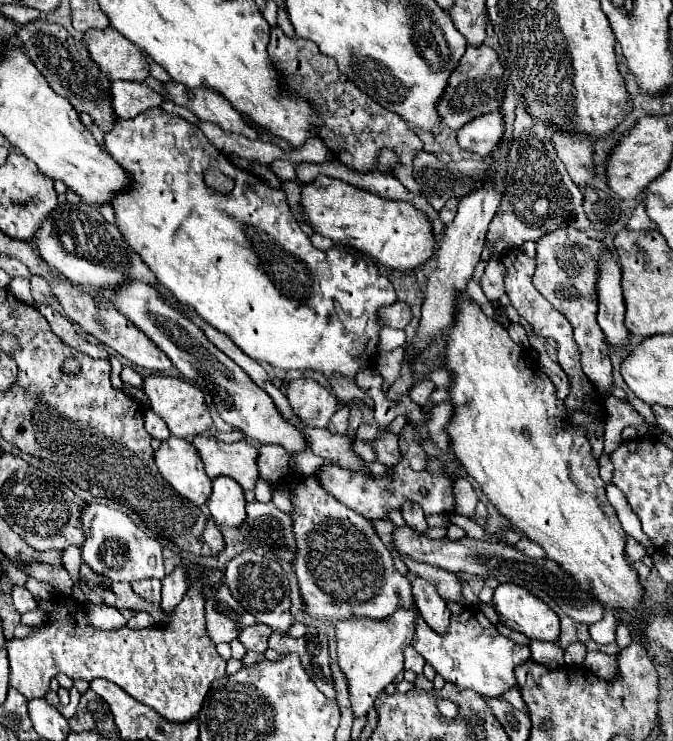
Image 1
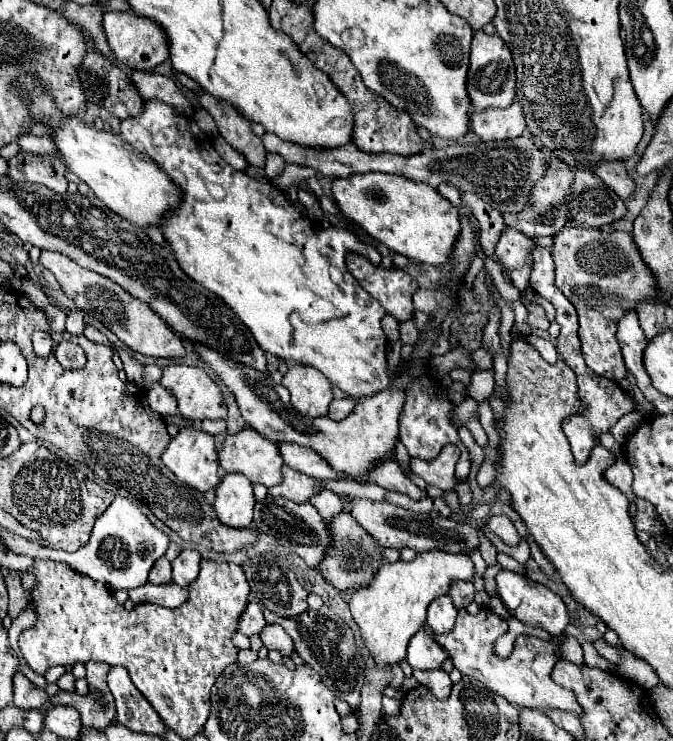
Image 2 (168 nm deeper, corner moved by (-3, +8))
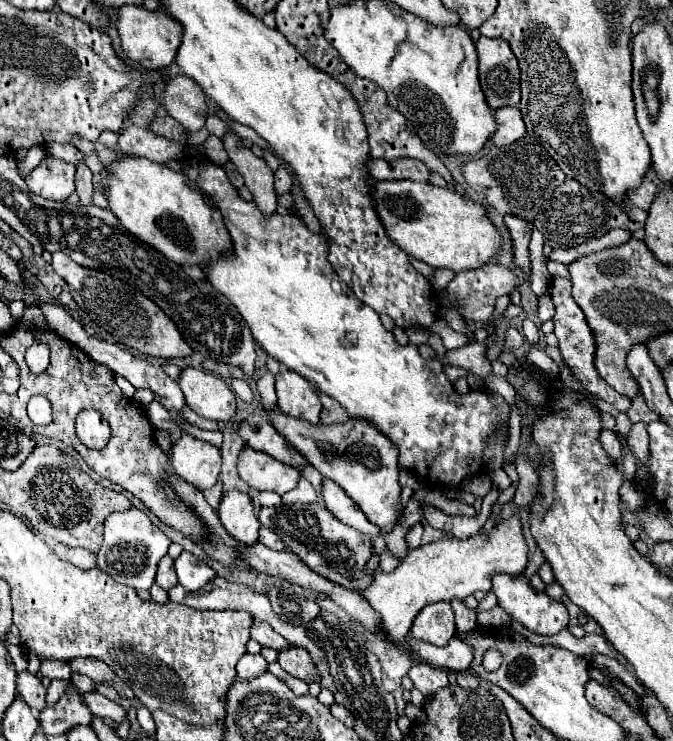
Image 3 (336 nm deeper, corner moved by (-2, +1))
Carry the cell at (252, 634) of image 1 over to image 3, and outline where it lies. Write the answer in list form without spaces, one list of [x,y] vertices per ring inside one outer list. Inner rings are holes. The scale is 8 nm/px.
[[[288,648],[288,652],[278,652],[278,664],[288,674],[292,674],[294,678],[300,678],[304,682],[320,680],[320,674],[304,648]]]

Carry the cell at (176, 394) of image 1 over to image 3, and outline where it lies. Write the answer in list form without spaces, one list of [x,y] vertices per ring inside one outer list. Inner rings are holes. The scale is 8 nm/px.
[[[184,368],[178,384],[184,392],[186,406],[202,418],[228,422],[236,412],[236,396],[218,374]]]

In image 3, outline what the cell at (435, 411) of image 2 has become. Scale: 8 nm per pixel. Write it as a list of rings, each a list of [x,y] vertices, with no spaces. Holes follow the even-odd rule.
[[[204,156],[184,160],[182,172],[198,190],[212,198],[232,240],[232,254],[210,260],[204,268],[206,280],[236,306],[250,326],[254,340],[266,350],[266,354],[286,364],[288,370],[314,382],[320,392],[338,400],[350,416],[366,418],[378,426],[398,446],[400,468],[414,470],[416,476],[448,488],[458,486],[464,478],[480,474],[486,442],[500,422],[508,424],[510,408],[506,400],[498,394],[492,396],[486,390],[460,396],[438,360],[422,358],[412,344],[396,344],[392,332],[380,324],[378,314],[360,302],[351,289],[346,288],[344,293],[340,282],[332,279],[336,274],[328,262],[330,240],[324,230],[318,234],[310,232],[298,216],[282,216],[278,212],[264,216],[254,202],[242,200],[238,190],[228,182],[224,168]]]

